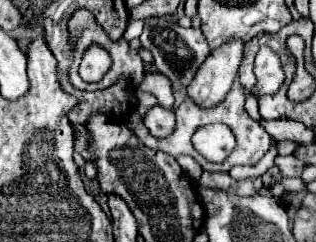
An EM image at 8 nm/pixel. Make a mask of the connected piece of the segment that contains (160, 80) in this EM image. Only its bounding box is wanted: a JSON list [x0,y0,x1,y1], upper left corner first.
[140,73,174,111]

